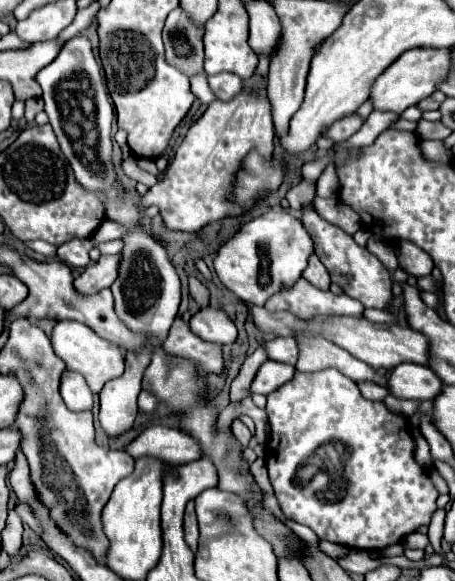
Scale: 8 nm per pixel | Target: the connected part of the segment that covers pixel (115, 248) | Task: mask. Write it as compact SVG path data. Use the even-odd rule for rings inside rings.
M116 239L101 243L96 247L100 249L102 255L115 255L121 252L122 248L124 247L124 243L121 239Z

